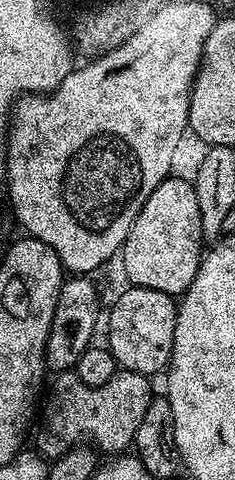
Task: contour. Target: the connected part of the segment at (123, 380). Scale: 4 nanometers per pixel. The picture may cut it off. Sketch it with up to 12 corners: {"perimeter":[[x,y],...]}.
{"perimeter":[[118,369],[102,386],[73,370],[48,383],[42,455],[86,440],[125,452],[155,397]]}

